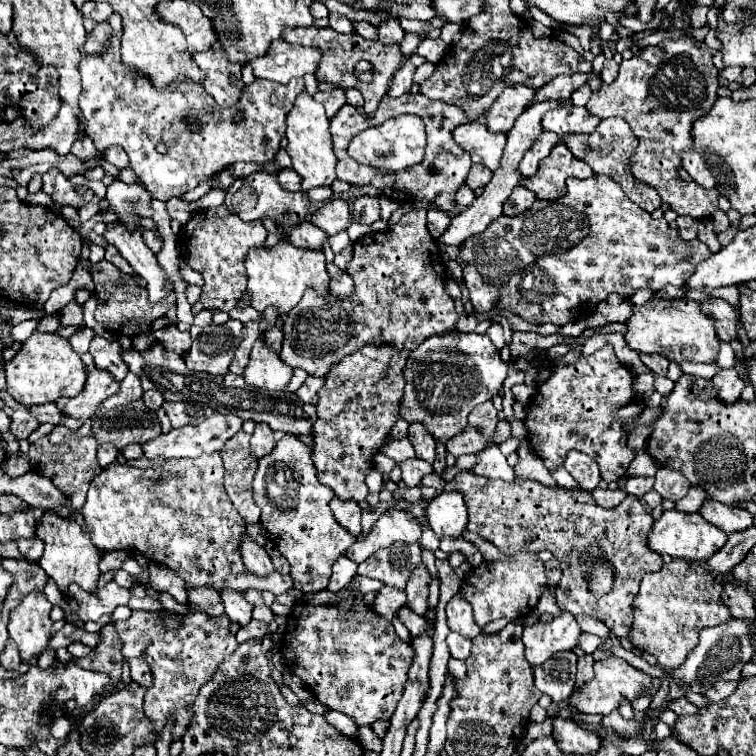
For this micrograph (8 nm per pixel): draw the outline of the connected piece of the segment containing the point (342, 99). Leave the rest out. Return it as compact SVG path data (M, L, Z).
M342 88L328 90L328 92L316 92L314 94L314 100L320 102L326 108L326 116L328 118L332 118L346 104L346 96L344 96L344 90Z

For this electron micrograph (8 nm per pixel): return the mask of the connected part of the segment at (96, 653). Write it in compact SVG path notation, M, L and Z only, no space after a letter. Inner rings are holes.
M106 624L100 630L100 642L92 650L92 654L88 654L86 658L78 658L76 662L82 668L90 668L90 670L96 670L96 672L106 672L106 674L114 676L114 680L120 680L122 662L124 662L120 646L122 644L118 640L118 632L116 632L114 624Z

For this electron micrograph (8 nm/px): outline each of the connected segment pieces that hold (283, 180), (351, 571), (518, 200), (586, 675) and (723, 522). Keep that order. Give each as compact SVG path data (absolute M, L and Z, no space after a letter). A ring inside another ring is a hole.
M292 168L280 170L280 172L276 174L276 178L278 178L278 184L280 184L284 190L288 190L288 192L300 190L300 176L296 176L296 172L294 172Z
M346 556L338 558L332 566L332 578L328 582L328 590L330 592L340 592L352 580L352 576L356 574L356 568L358 568L358 564L352 562L350 558L346 558Z
M524 186L514 188L514 192L510 194L510 198L506 200L506 208L504 214L506 216L518 216L522 212L526 212L528 208L532 208L532 204L536 202L536 194Z
M590 654L578 660L578 674L576 674L576 684L574 684L574 688L576 688L576 690L578 690L578 688L582 688L586 682L590 682L590 680L594 678L592 664L594 664L594 660L592 660L592 656L590 656Z
M706 504L702 506L700 514L712 522L714 526L718 526L720 530L724 530L726 534L732 532L740 532L740 530L748 530L754 526L754 518L748 510L738 508L738 506L724 506L724 504Z

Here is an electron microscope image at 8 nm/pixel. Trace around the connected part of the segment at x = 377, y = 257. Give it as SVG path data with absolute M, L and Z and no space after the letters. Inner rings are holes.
M422 208L410 210L396 226L384 232L358 238L348 274L356 286L352 298L330 300L330 296L306 292L290 310L280 352L288 366L302 368L312 376L326 376L344 356L364 346L392 346L394 350L412 352L426 338L446 334L458 322L454 300L446 292L446 264L442 262L438 240L428 232L426 210Z

